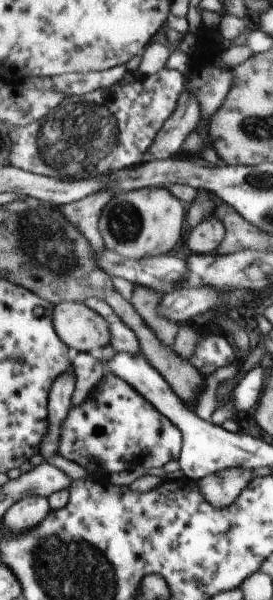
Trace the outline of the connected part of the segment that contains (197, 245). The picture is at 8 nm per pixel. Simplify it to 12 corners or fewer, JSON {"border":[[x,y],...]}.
{"border":[[214,215],[188,234],[186,246],[194,254],[210,255],[224,236]]}

